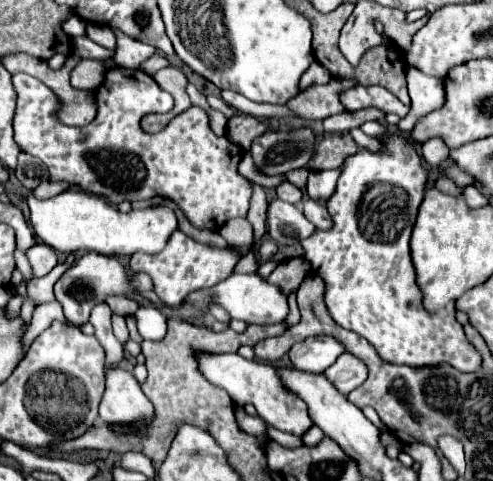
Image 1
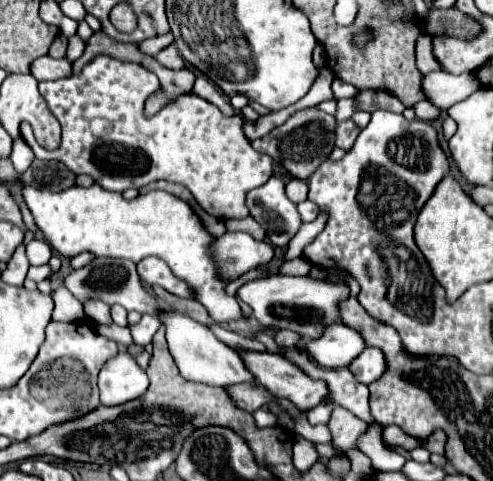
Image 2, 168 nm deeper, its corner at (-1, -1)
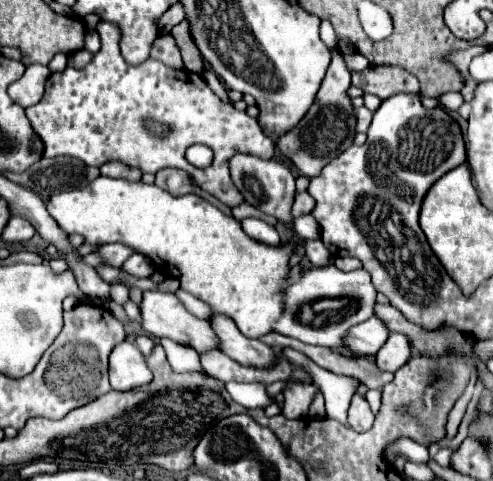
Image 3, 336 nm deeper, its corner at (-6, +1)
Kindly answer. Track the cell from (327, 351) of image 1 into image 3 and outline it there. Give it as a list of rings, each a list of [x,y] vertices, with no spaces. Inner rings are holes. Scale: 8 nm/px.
[[[372,318],[362,324],[352,326],[344,336],[344,348],[348,348],[354,356],[372,356],[376,354],[388,338],[388,330],[380,320]]]

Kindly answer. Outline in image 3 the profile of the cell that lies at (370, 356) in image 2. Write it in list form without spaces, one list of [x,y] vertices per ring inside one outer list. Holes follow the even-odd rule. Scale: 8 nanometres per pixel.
[[[390,334],[386,344],[376,352],[376,366],[386,372],[396,372],[410,358],[408,340],[402,334]]]

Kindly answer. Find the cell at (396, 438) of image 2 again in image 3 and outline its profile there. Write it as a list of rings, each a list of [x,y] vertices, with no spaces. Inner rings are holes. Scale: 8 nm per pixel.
[[[398,438],[398,440],[394,440],[392,444],[388,444],[384,450],[382,450],[382,458],[384,460],[388,460],[390,464],[396,460],[396,458],[400,458],[400,456],[404,456],[404,458],[408,458],[410,462],[428,462],[428,448],[426,446],[422,446],[422,444],[418,444],[418,442],[414,442],[414,440],[410,440],[410,438]]]

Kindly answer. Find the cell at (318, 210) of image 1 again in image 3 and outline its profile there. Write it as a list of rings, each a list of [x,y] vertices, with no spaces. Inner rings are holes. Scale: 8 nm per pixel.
[[[300,192],[300,194],[296,194],[294,206],[292,206],[292,214],[294,214],[294,218],[310,214],[314,206],[316,206],[316,200],[308,192]]]

